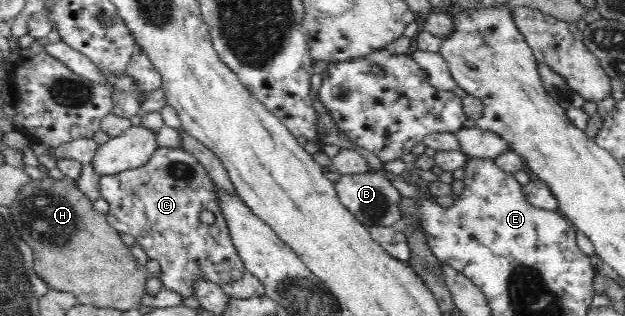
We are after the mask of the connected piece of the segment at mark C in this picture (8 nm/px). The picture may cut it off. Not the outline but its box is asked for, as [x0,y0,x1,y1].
[99,147,265,300]

